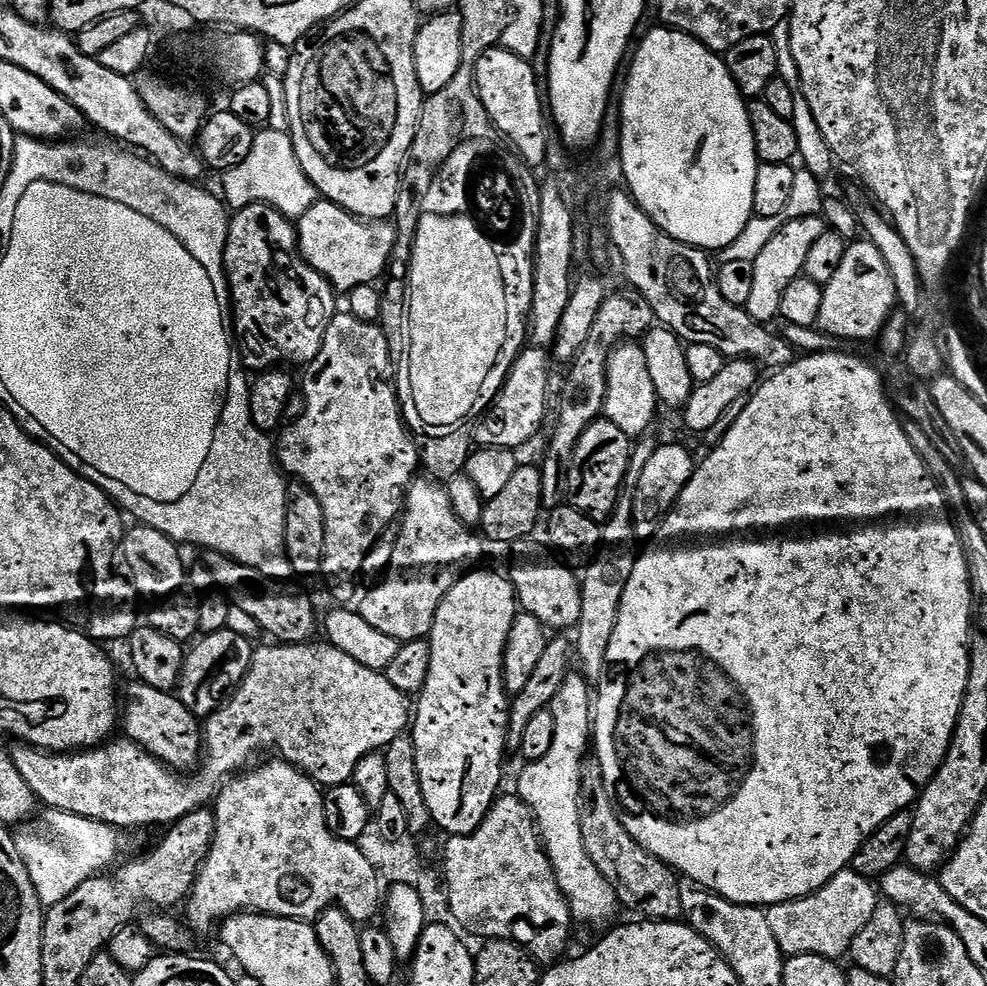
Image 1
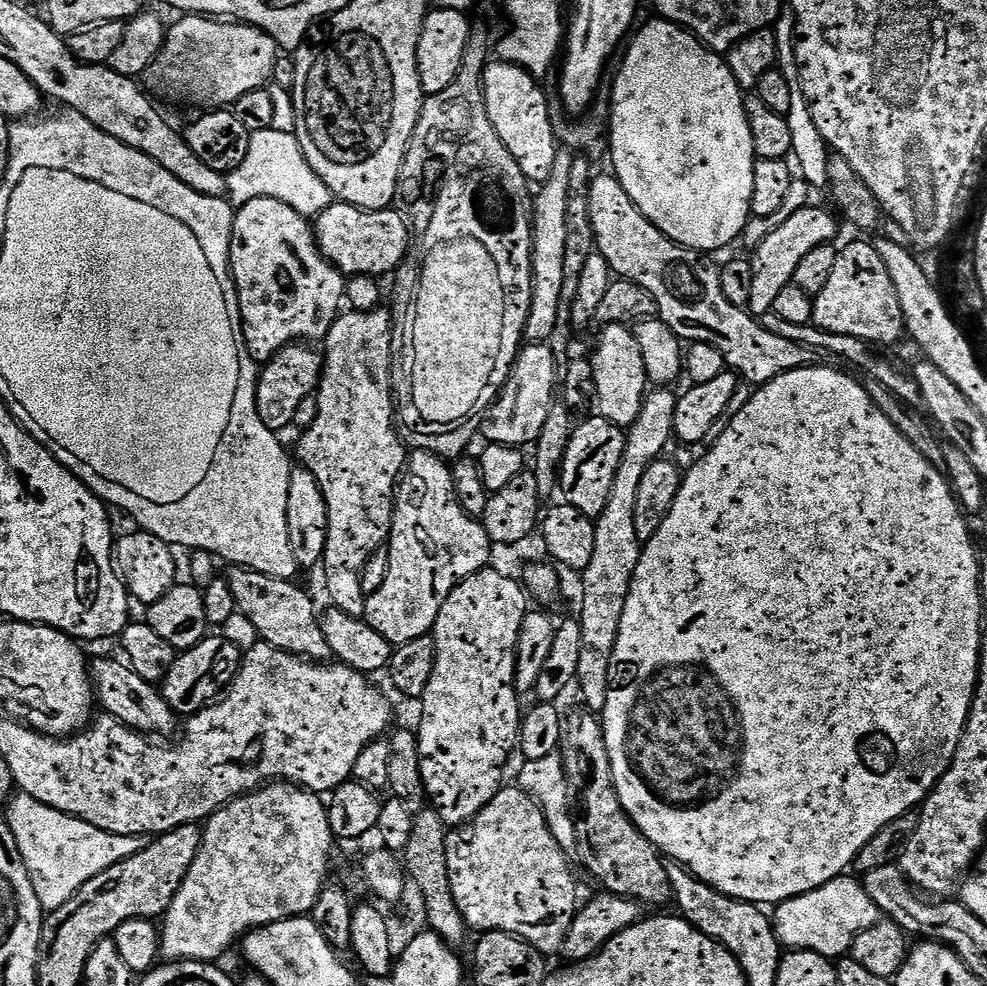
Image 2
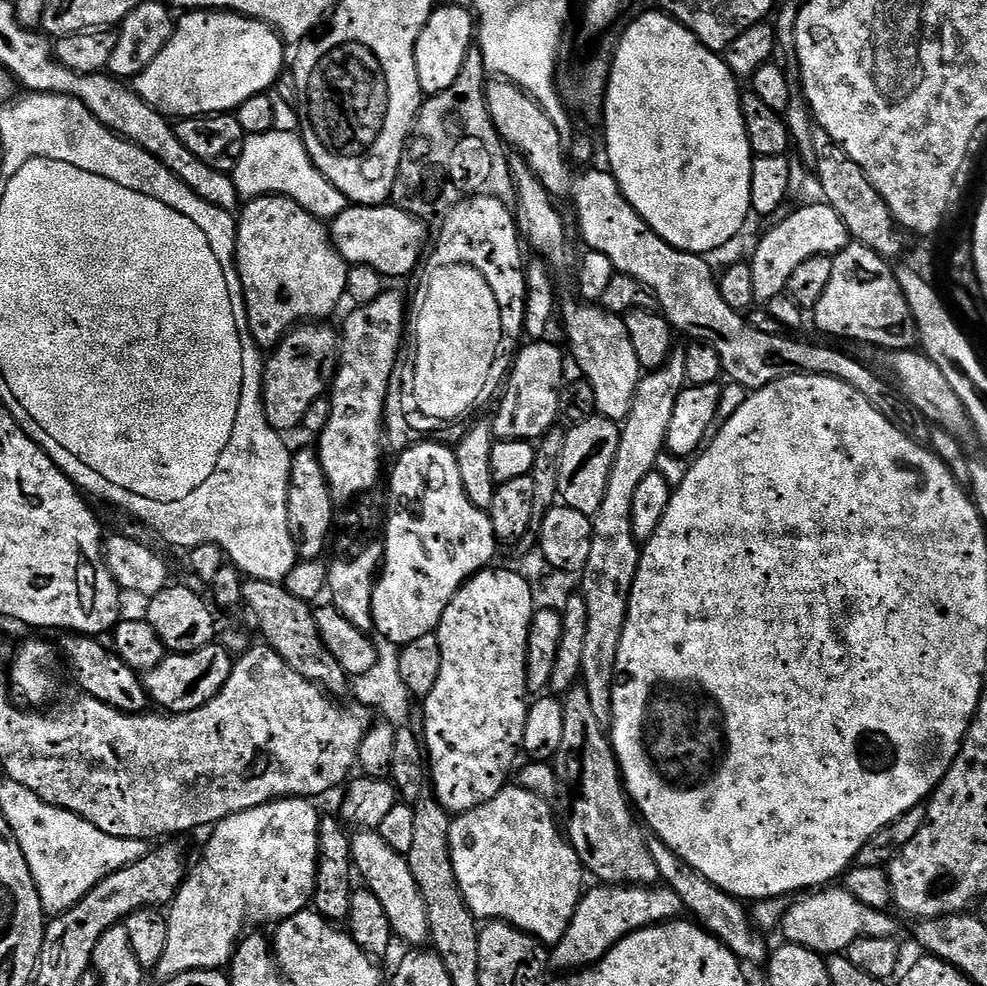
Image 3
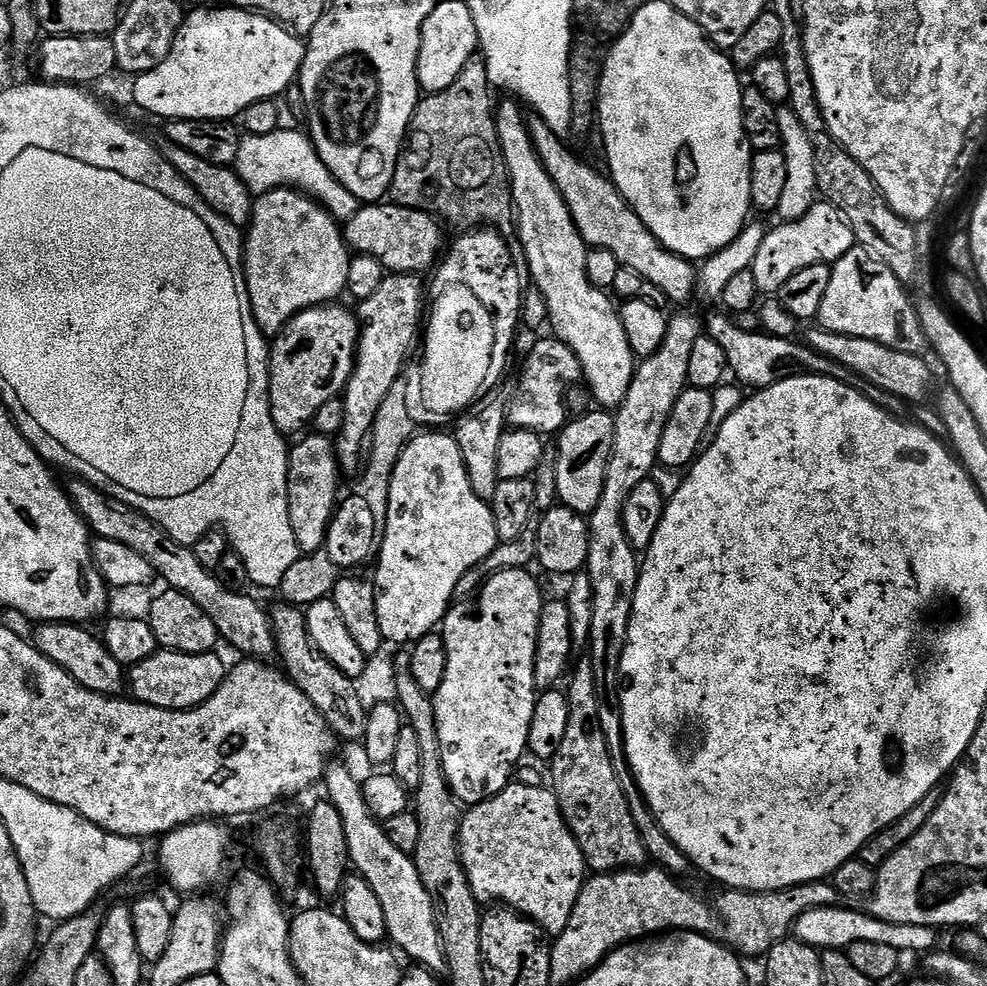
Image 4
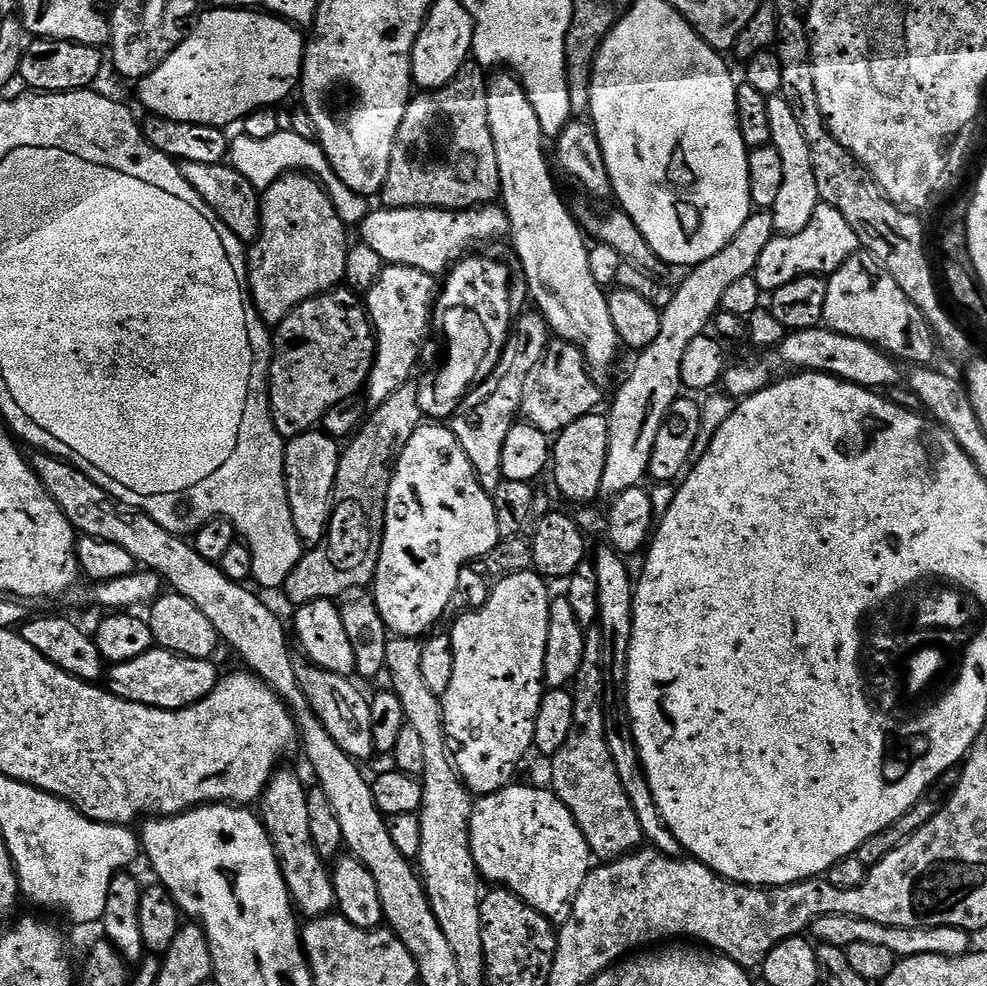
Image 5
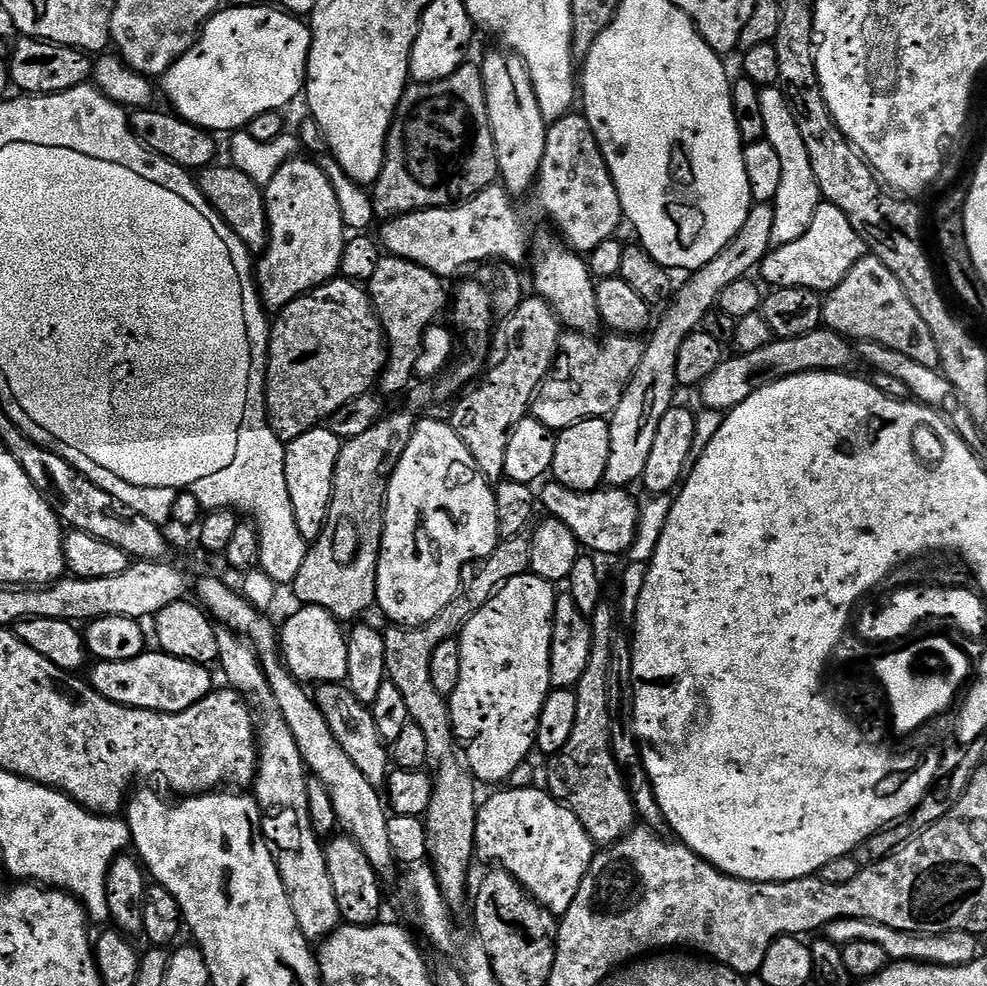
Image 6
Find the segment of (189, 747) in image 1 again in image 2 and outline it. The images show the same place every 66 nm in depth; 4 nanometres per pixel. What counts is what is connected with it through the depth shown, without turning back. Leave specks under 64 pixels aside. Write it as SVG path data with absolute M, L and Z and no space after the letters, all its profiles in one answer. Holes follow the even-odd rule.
M123 659L92 660L90 675L94 681L94 696L107 715L141 734L172 732L176 728L178 713L168 705L163 691L157 685L147 684Z

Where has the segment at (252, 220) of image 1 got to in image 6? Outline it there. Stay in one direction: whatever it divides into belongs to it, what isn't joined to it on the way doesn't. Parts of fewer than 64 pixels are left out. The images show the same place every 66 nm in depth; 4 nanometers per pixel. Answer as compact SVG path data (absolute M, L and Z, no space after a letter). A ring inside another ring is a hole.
M300 159L287 160L263 189L264 205L268 215L268 248L255 265L254 279L260 293L260 303L268 310L285 308L287 304L306 295L312 289L321 288L329 280L337 279L342 262L346 229L337 185L315 164L315 159Z

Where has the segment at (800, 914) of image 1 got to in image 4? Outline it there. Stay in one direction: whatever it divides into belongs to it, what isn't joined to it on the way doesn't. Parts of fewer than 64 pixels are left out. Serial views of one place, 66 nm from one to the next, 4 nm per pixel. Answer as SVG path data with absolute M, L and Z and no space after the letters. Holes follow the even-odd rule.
M840 907L811 908L809 912L804 912L796 919L794 925L795 939L817 950L846 950L850 946L854 946L854 942L878 942L885 946L894 946L902 954L908 954L908 952L927 954L937 947L937 929L882 922L878 918L868 915L867 911L855 912L852 909L855 907Z

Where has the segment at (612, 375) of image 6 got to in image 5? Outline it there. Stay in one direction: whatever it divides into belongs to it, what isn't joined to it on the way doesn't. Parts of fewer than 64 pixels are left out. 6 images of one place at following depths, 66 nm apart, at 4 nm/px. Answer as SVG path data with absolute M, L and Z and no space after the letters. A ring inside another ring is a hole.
M553 343L526 382L526 390L522 394L520 416L538 430L558 434L563 428L570 426L570 422L578 422L578 418L593 415L599 409L596 407L600 404L600 388L592 379L594 379L593 373L585 364L584 354L580 349L575 348L573 344Z

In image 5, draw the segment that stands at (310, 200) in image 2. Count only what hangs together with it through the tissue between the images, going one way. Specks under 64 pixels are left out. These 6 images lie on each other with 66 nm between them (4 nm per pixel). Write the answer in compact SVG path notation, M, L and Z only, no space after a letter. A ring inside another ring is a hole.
M288 110L278 111L278 126L282 131L274 134L274 138L250 138L240 134L230 144L230 163L233 168L242 174L242 178L249 180L258 190L270 187L278 178L282 178L288 172L302 172L312 176L325 192L332 197L334 206L338 210L338 218L342 218L345 226L359 226L368 217L370 211L369 197L360 196L330 166L326 154L321 150L317 141L307 141L301 135L294 134L288 129L291 126L291 114Z

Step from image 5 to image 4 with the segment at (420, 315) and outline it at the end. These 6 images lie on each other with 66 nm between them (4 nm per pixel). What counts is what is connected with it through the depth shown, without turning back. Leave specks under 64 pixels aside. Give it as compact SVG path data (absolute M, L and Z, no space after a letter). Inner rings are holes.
M388 274L384 281L378 286L378 290L370 295L370 298L359 301L358 323L360 325L360 339L356 345L356 369L352 372L352 377L348 379L348 387L342 393L344 401L344 424L341 426L338 435L334 440L336 459L341 469L359 469L362 464L362 453L369 443L372 427L378 414L378 406L386 402L386 394L390 394L390 386L401 379L400 371L404 368L404 363L408 360L408 355L412 352L412 347L417 347L418 337L422 332L422 318L426 312L426 288L420 285L421 277L416 274Z

